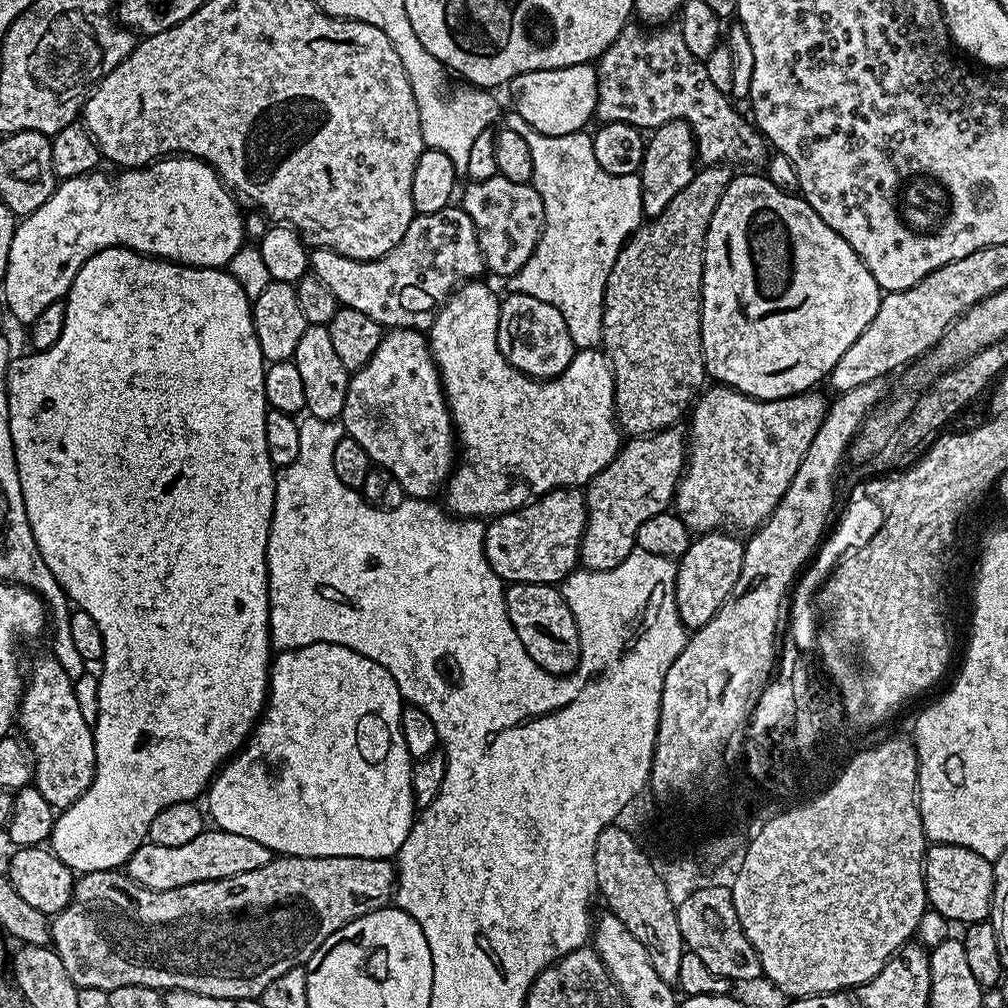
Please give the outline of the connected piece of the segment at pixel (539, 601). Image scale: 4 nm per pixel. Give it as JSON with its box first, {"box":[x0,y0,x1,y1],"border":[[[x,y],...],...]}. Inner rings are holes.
{"box":[504,583,580,676],"border":[[[509,583],[504,594],[504,601],[512,623],[512,630],[518,634],[520,647],[526,650],[530,658],[534,658],[538,666],[542,666],[542,670],[555,676],[567,676],[576,669],[580,661],[580,631],[572,613],[571,603],[566,599],[565,593],[563,596],[559,592],[560,590],[559,587],[550,584]]]}

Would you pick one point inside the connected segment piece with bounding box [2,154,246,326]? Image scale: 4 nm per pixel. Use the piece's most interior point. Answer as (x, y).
(177, 208)

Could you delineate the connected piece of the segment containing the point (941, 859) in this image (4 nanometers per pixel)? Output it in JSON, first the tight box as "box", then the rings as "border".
{"box":[924,843,994,926],"border":[[[933,843],[924,853],[924,881],[931,911],[948,920],[957,920],[960,926],[988,920],[992,914],[994,894],[992,866],[993,861],[982,858],[982,854],[974,854],[974,850],[953,844]]]}

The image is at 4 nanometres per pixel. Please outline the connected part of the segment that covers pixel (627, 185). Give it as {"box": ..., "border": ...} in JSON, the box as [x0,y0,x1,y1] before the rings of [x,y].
{"box":[506,110,644,349],"border":[[[515,110],[509,111],[506,127],[514,130],[514,134],[519,134],[526,146],[530,146],[530,158],[534,158],[531,185],[538,190],[544,207],[544,233],[526,266],[510,278],[511,291],[550,302],[550,306],[557,308],[562,318],[566,318],[566,330],[570,330],[570,338],[577,349],[596,348],[603,341],[604,294],[610,270],[628,237],[644,220],[640,177],[638,174],[606,174],[594,155],[592,136],[587,131],[548,137],[531,128]]]}

